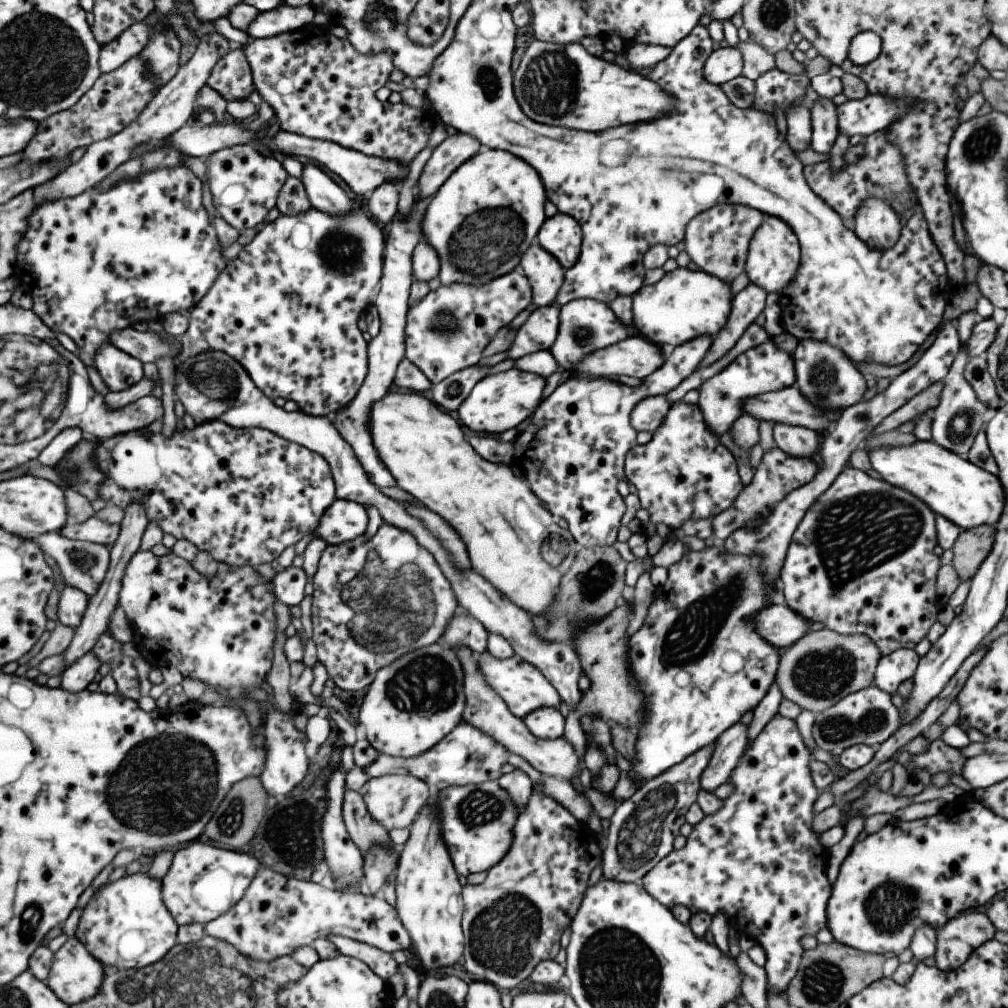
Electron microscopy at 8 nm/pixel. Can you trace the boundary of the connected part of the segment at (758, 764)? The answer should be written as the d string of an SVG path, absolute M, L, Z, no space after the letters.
M776 714L766 727L754 738L754 742L748 746L748 750L744 752L738 766L734 768L733 774L730 776L729 782L734 786L734 790L728 798L723 800L720 809L715 814L706 815L703 820L693 826L693 832L688 836L684 848L680 850L672 850L668 856L664 856L654 868L652 868L640 881L640 885L662 905L668 909L674 906L686 906L691 914L704 912L713 919L719 913L725 915L729 920L729 928L734 929L739 937L747 936L753 939L765 952L766 963L765 972L768 978L767 992L785 992L788 984L792 982L794 976L798 973L800 960L803 956L804 946L802 946L802 938L804 936L816 936L823 928L827 927L828 918L827 910L829 900L831 899L831 886L828 884L826 876L826 864L828 860L828 850L822 846L820 835L814 832L812 828L812 820L814 820L814 804L820 796L820 790L816 789L811 776L809 767L811 752L804 745L802 734L798 730L798 724L795 720L784 718L780 714Z

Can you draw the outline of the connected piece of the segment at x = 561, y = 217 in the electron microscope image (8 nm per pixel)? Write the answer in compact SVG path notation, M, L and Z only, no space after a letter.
M557 213L546 218L537 236L539 246L554 256L565 270L572 269L578 262L583 230L572 216Z

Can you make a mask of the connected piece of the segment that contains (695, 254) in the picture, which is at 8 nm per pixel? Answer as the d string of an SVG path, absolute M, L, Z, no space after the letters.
M718 204L690 220L685 231L685 252L699 270L732 284L745 271L750 240L764 222L764 216L762 212L742 204Z

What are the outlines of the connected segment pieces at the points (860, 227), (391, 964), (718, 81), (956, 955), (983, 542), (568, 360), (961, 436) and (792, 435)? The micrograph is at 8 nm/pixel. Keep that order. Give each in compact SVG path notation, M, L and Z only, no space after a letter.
M866 198L854 214L854 232L870 248L886 251L900 239L898 212L880 198Z
M326 936L326 939L336 946L340 955L362 960L381 980L388 980L399 970L399 964L391 953L344 936Z
M736 47L718 48L706 60L703 67L704 77L711 84L722 85L742 75L742 52Z
M975 910L960 914L938 928L936 952L931 963L943 972L954 971L976 948L995 939L995 932L986 914Z
M984 524L965 530L961 536L958 536L951 549L954 554L951 564L956 568L960 580L971 580L976 575L978 568L992 551L995 534L995 525Z
M576 299L559 307L558 335L549 352L560 364L562 371L573 372L576 364L588 354L622 342L635 333L635 329L622 324L610 309L610 305L594 299Z
M976 311L966 312L956 320L957 332L962 344L958 356L956 356L950 368L950 372L943 379L944 388L940 392L940 404L932 411L932 441L958 456L967 454L970 451L978 432L982 430L984 414L989 409L986 408L986 404L982 404L978 400L976 392L972 390L972 386L964 379L964 370L969 360L966 342L972 336L972 328L974 328L978 320L980 318Z
M774 424L775 446L794 458L815 458L819 453L818 433L790 424Z

